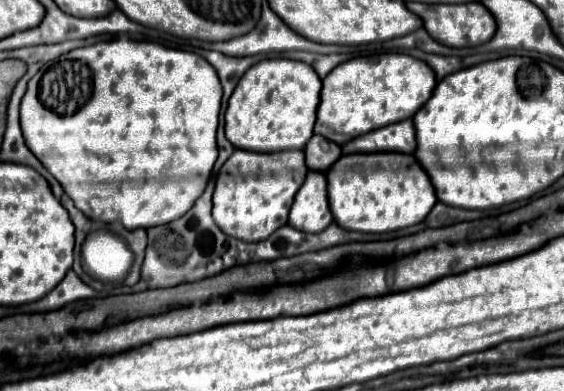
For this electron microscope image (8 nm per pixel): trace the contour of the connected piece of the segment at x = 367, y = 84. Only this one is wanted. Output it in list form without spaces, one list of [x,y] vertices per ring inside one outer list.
[[[383,53],[373,61],[363,61],[363,57],[349,59],[323,79],[315,133],[345,145],[367,131],[385,127],[387,123],[411,119],[427,103],[435,85],[437,79],[433,69],[425,61],[405,53]]]

